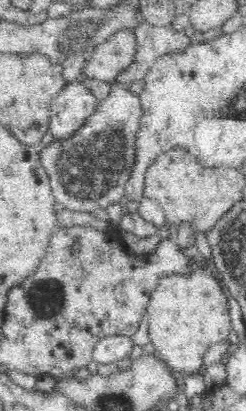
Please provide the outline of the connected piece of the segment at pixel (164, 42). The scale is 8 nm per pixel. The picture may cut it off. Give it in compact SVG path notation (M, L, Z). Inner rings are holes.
M140 18L135 33L137 52L134 61L117 77L116 81L130 84L148 77L149 69L156 60L175 50L190 45L190 37L184 30L176 30L174 25L152 25Z

